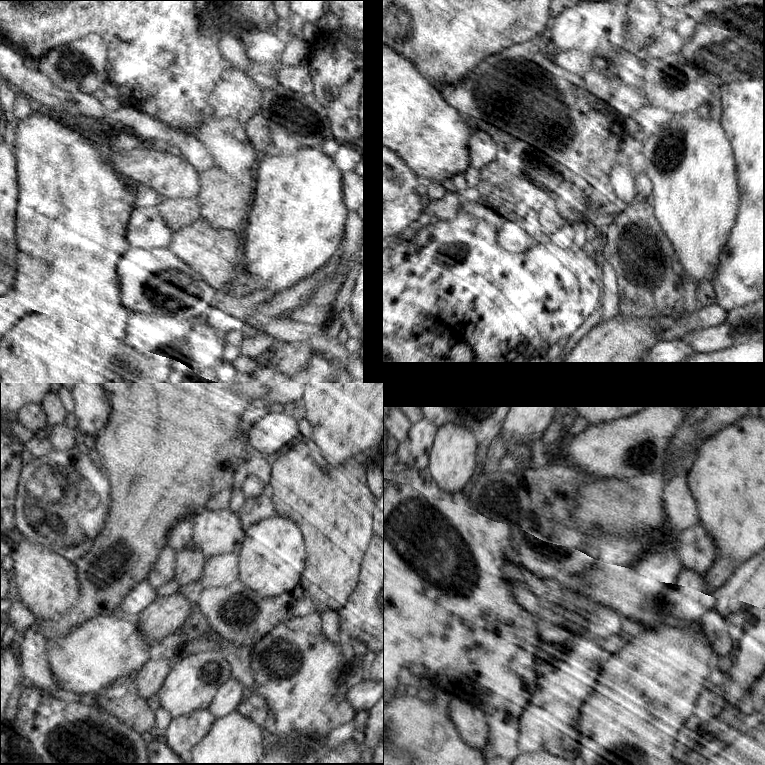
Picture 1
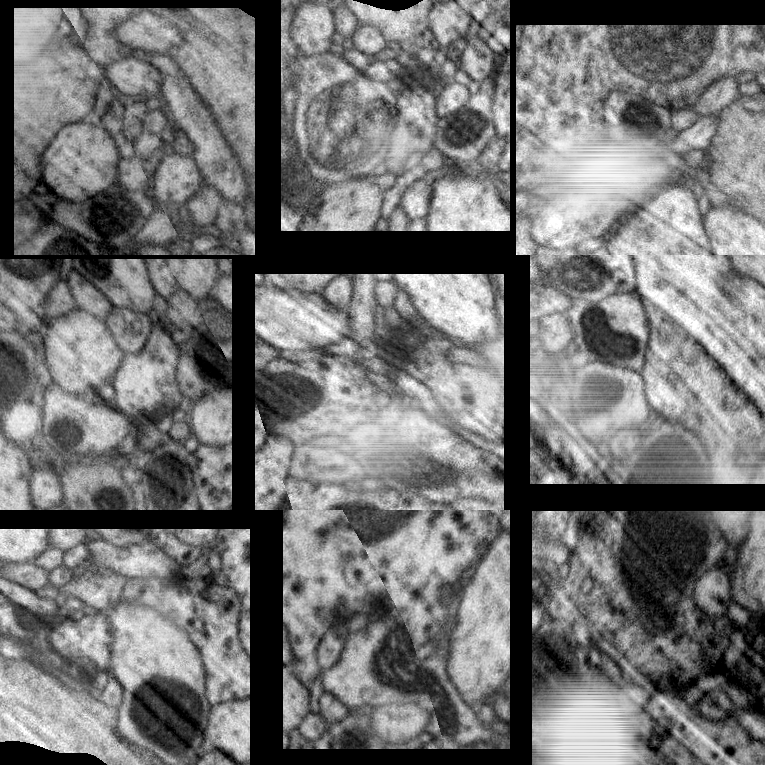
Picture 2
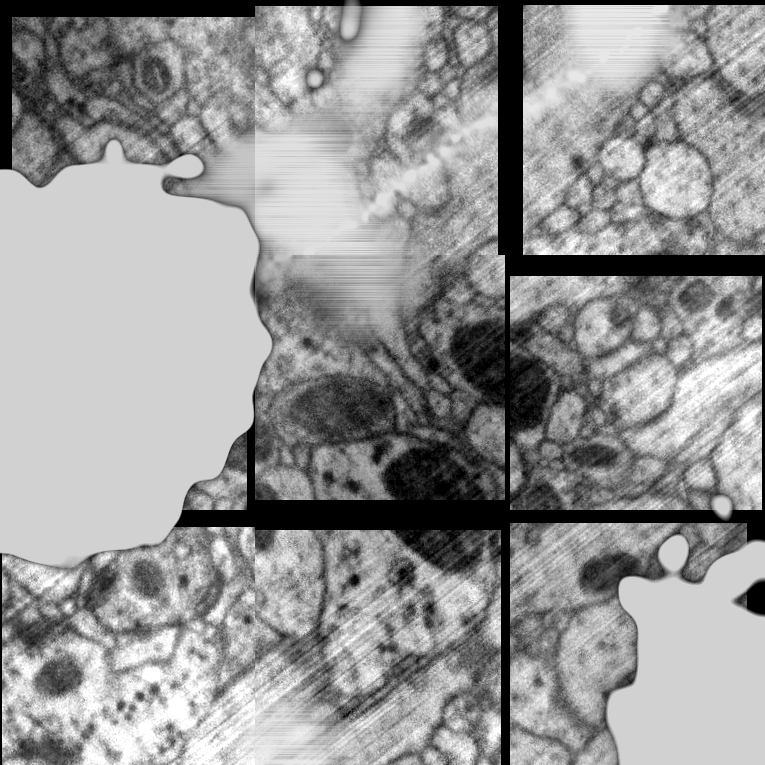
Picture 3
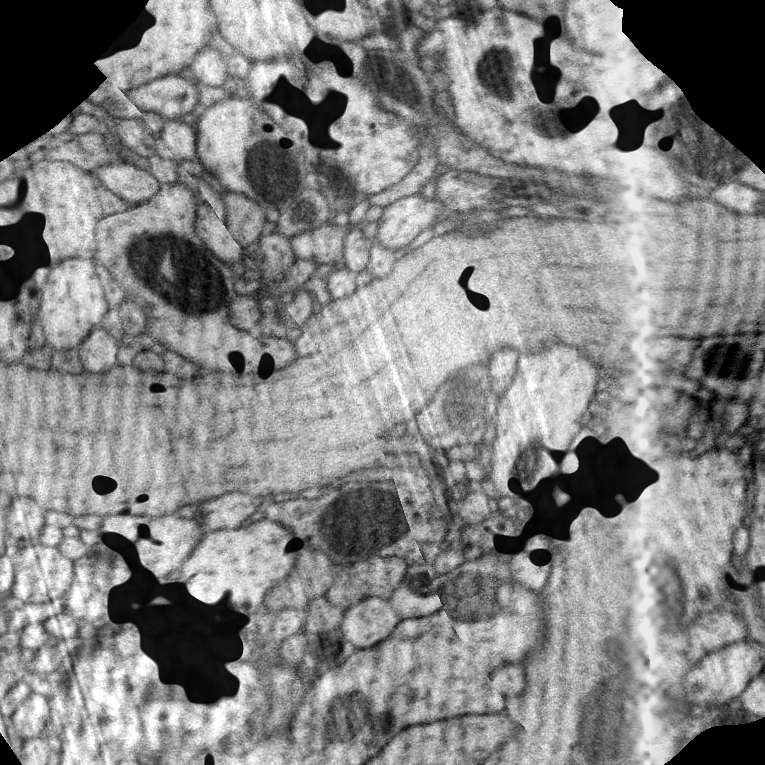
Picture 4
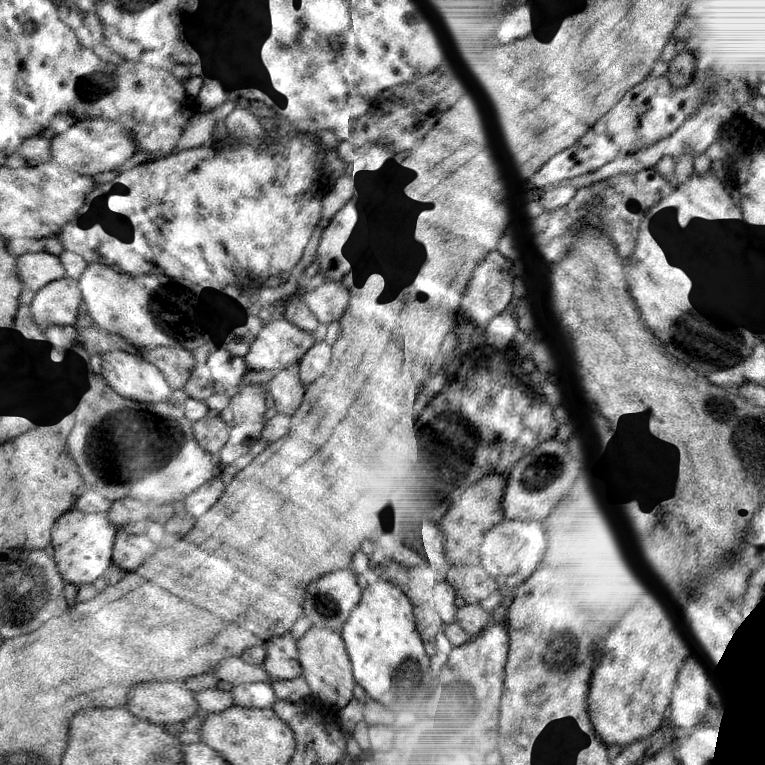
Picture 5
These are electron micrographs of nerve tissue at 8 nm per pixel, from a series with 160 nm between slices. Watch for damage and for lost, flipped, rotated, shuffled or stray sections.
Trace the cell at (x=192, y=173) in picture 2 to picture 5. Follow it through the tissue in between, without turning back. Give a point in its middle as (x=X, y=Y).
(x=129, y=549)

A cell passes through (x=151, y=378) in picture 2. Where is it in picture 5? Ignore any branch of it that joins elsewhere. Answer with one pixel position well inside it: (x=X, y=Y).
(x=279, y=347)

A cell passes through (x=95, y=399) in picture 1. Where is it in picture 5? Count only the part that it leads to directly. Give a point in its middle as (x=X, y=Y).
(x=163, y=702)

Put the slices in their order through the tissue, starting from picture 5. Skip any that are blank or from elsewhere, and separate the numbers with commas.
5, 4, 3, 1, 2

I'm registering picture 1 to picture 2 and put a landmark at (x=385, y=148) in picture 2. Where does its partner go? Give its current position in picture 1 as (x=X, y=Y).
(x=26, y=529)

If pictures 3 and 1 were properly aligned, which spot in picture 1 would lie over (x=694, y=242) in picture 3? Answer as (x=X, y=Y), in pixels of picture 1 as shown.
(x=273, y=619)

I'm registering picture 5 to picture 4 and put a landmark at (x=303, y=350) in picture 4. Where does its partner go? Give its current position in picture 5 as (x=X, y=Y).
(x=284, y=422)

